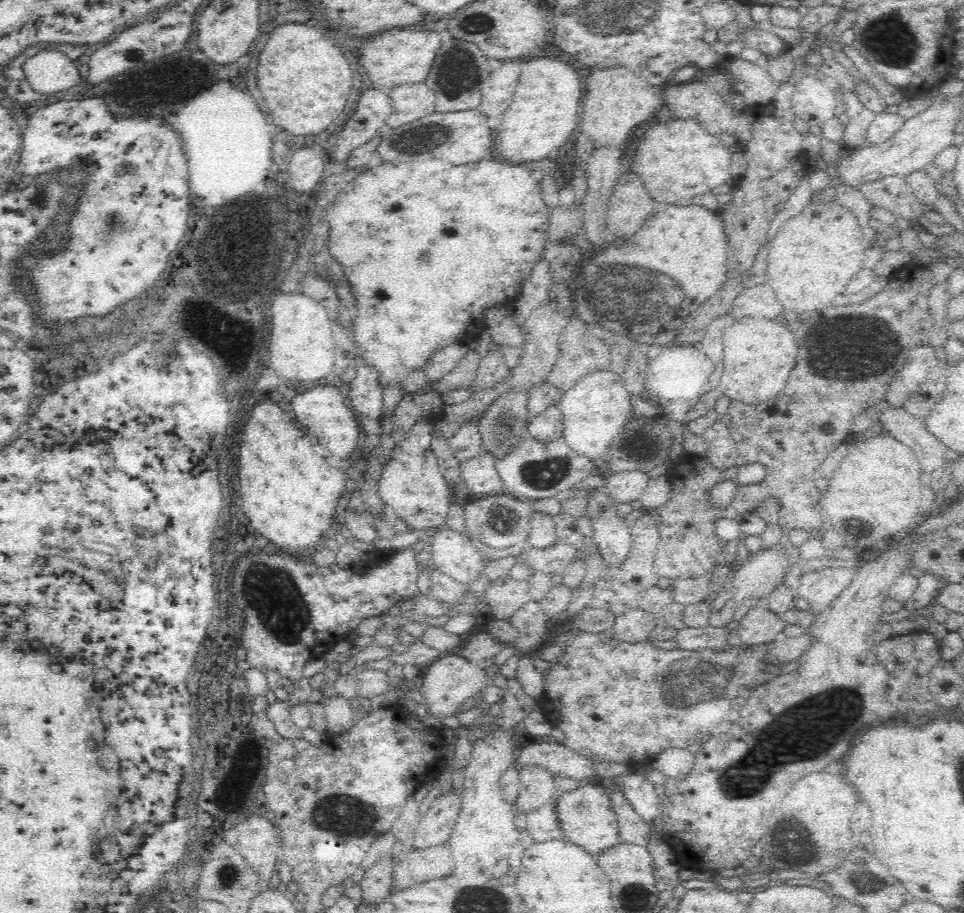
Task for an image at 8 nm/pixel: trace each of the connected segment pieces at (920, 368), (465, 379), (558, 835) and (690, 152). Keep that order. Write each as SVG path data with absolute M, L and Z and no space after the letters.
M916 346L910 350L908 362L894 376L883 404L892 408L902 406L910 398L910 395L918 392L920 384L926 380L928 370L938 364L934 352L936 350L932 350L930 346Z
M469 350L468 355L460 362L460 365L445 378L442 378L442 381L436 383L436 386L434 386L436 390L433 394L438 394L438 397L441 398L446 392L452 392L452 390L472 388L480 360L482 358L478 356L476 350Z
M556 798L550 799L540 808L529 812L527 815L528 830L534 842L546 840L562 840L564 830L560 828L558 813L556 813Z
M674 120L646 132L630 166L650 188L654 200L678 204L726 184L732 178L730 153L718 136L708 134L696 120Z

